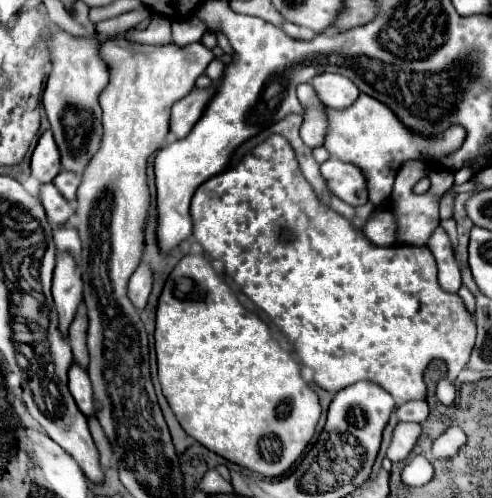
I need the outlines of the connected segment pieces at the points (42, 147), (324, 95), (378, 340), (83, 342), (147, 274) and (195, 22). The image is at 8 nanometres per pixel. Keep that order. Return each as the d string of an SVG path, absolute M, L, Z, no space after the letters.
M45 131L39 137L37 147L33 149L33 155L31 155L31 177L37 179L39 183L49 183L55 179L59 171L61 171L59 149L55 145L51 131Z
M321 73L311 79L311 85L315 87L319 99L331 109L351 107L361 93L351 79L337 73Z
M271 135L265 143L257 145L249 155L245 155L245 159L239 165L207 179L193 195L191 217L193 217L193 237L203 245L205 253L211 259L223 261L225 273L231 275L235 279L235 283L243 289L243 293L257 307L261 307L267 313L271 323L275 323L287 335L287 339L295 347L295 353L301 359L301 363L315 371L315 383L321 385L323 389L327 389L329 393L337 393L337 391L341 391L357 381L373 381L373 383L381 385L387 393L391 393L393 399L397 401L397 405L401 405L405 401L425 399L423 373L433 359L443 359L447 363L447 369L449 369L447 379L445 379L447 387L453 387L453 381L457 379L459 371L467 365L469 355L471 355L473 345L475 345L475 321L467 313L467 309L457 293L447 293L439 287L437 265L435 265L433 253L427 249L427 246L394 244L391 247L379 247L379 245L373 245L363 235L363 231L355 229L343 215L333 213L329 207L325 207L317 199L313 187L309 187L309 183L301 175L301 169L299 169L299 163L295 159L293 149L289 147L289 143L281 135Z
M81 303L75 315L75 321L69 327L69 345L73 349L73 357L79 363L79 367L89 365L89 351L87 351L87 325L89 325L89 317L87 317L87 307Z
M139 265L129 279L129 287L127 287L129 289L129 299L139 313L147 305L147 297L151 293L151 283L153 283L153 279L151 279L151 271L149 271L147 265Z
M189 17L185 21L175 21L173 23L173 43L179 47L197 43L197 41L201 41L205 31L207 31L207 25L197 17Z

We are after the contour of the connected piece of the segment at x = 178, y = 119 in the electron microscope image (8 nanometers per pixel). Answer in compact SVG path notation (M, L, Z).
M193 89L185 99L177 101L171 111L171 121L169 121L169 131L177 137L183 139L189 135L193 125L199 121L205 103L209 103L213 95L213 89Z

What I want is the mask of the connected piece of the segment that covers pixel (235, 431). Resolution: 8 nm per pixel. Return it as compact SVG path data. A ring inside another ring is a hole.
M185 255L171 271L159 297L155 349L159 383L175 417L191 437L217 455L261 475L277 477L299 459L315 435L321 405L317 393L303 381L297 359L277 343L265 321L239 303L205 255Z

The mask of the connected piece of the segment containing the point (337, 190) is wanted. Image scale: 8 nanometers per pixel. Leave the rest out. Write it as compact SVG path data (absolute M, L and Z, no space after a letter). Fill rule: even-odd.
M329 159L321 165L321 173L323 173L329 189L345 203L359 207L369 201L367 191L365 191L367 181L357 165L345 163L339 159Z

